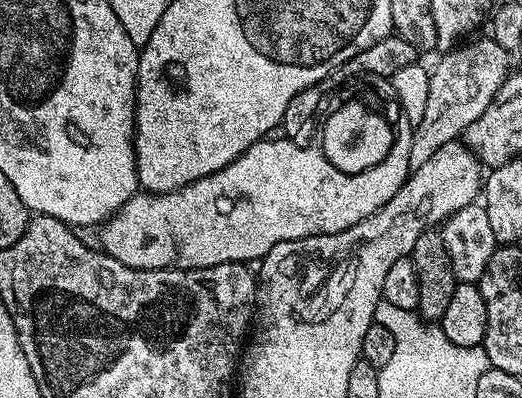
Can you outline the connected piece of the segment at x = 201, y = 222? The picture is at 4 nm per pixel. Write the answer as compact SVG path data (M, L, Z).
M404 118L398 119L398 121L395 124L395 135L390 153L378 165L371 166L370 169L363 170L361 173L343 173L342 170L337 170L327 160L323 152L313 146L298 146L284 138L261 140L258 144L252 144L239 158L235 158L235 162L223 166L223 170L219 170L215 174L207 174L179 190L160 194L134 194L114 216L105 221L100 229L100 232L102 231L102 245L100 244L100 247L105 255L123 262L123 266L131 266L132 268L142 268L143 270L155 270L156 268L210 268L220 264L240 264L242 262L250 262L249 260L253 260L253 262L260 261L262 256L269 253L271 246L275 246L279 242L291 242L292 240L318 236L319 234L339 234L339 230L347 230L351 226L355 226L355 222L363 222L363 218L371 218L371 214L375 214L380 208L387 206L387 202L391 202L391 198L395 198L395 194L399 194L399 190L404 186L405 180L411 171L409 159L411 158L413 125Z

